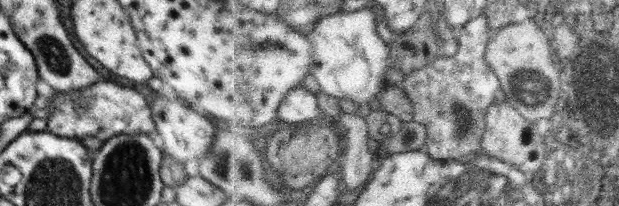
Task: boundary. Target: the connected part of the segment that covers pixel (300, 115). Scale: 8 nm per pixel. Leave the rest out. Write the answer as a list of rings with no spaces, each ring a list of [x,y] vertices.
[[[304,84],[293,88],[289,96],[282,102],[280,108],[281,118],[287,122],[299,122],[299,124],[311,124],[313,120],[321,118],[323,112],[319,108],[319,98],[312,90]]]

